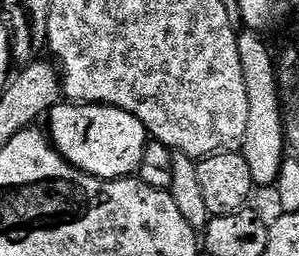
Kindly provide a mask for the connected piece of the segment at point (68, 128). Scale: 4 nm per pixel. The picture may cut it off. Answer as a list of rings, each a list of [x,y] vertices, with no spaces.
[[[59,104],[48,115],[48,137],[55,150],[76,170],[90,174],[93,178],[129,178],[137,175],[140,164],[144,160],[148,135],[146,125],[136,116],[124,112],[115,106],[99,106],[97,104]]]

